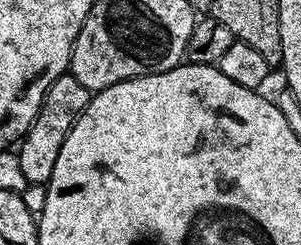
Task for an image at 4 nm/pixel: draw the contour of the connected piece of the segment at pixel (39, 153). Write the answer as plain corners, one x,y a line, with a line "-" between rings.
72,73
60,75
51,85
51,89
47,89
35,121
27,129
27,133
21,136
19,146
16,148
19,169
23,169
23,177
27,177
30,185
48,184
51,173
55,170
59,149
63,149
63,141
67,141
67,133
71,133
83,109
87,109
90,98
91,92
87,89
87,85
75,81

